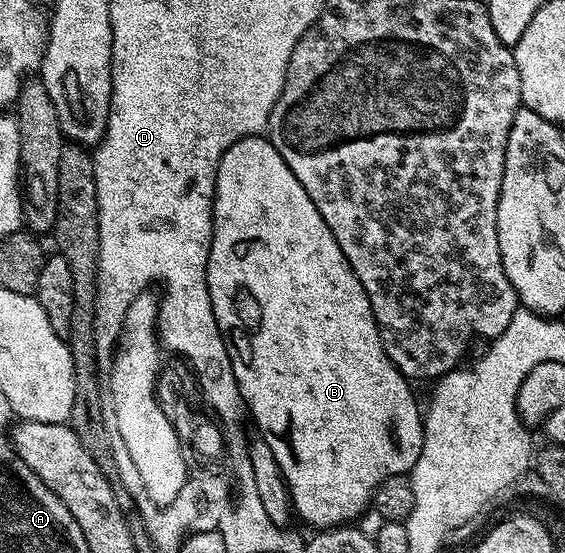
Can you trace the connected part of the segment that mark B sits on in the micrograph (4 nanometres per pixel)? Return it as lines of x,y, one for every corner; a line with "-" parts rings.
262,135
247,136
231,144
224,152
219,163
219,173
215,183
215,206
211,226
211,253
207,259
207,295
210,315
215,317
219,333
227,347
227,353
233,366
233,374
237,378
242,403
246,411
251,411
255,424
259,427
258,435
273,450
273,458
277,458
277,466
281,466
283,480
290,493
290,503
296,517
305,523
312,524
312,529
326,530
350,525
358,521
360,516
373,504
375,487
385,478
402,476
410,473
417,462
423,445
423,416
421,404
415,401
411,393
412,381
397,370
395,363
385,354
385,346
381,342
379,327
371,309
369,298
357,278
357,274
349,266
345,254
341,254
341,246
337,246
337,238
325,226
325,218
313,206
309,194
297,182
293,170
277,154
270,139

